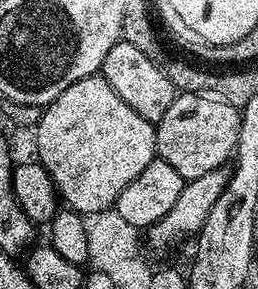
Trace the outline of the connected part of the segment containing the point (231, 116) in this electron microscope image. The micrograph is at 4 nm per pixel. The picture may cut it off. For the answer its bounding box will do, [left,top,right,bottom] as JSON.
[154,93,242,179]

